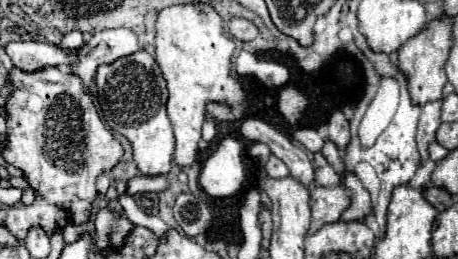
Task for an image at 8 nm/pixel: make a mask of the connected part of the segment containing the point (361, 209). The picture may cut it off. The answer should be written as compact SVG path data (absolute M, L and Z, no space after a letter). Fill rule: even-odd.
M353 174L341 178L343 184L351 190L351 206L343 212L341 220L365 220L371 212L373 212L373 204L371 204L371 198L369 198L369 192L363 188L361 180Z

